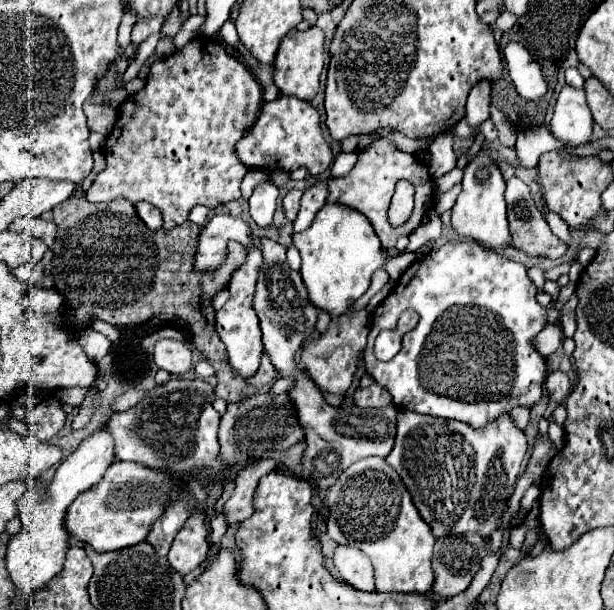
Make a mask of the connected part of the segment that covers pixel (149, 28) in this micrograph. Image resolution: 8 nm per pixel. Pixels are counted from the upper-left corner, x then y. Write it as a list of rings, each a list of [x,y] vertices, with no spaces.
[[[160,16],[151,18],[151,20],[141,20],[139,24],[135,24],[133,26],[133,32],[131,32],[131,40],[135,42],[135,44],[141,44],[145,38],[149,38],[151,34],[157,34],[160,31],[161,26],[164,22],[164,17]]]

